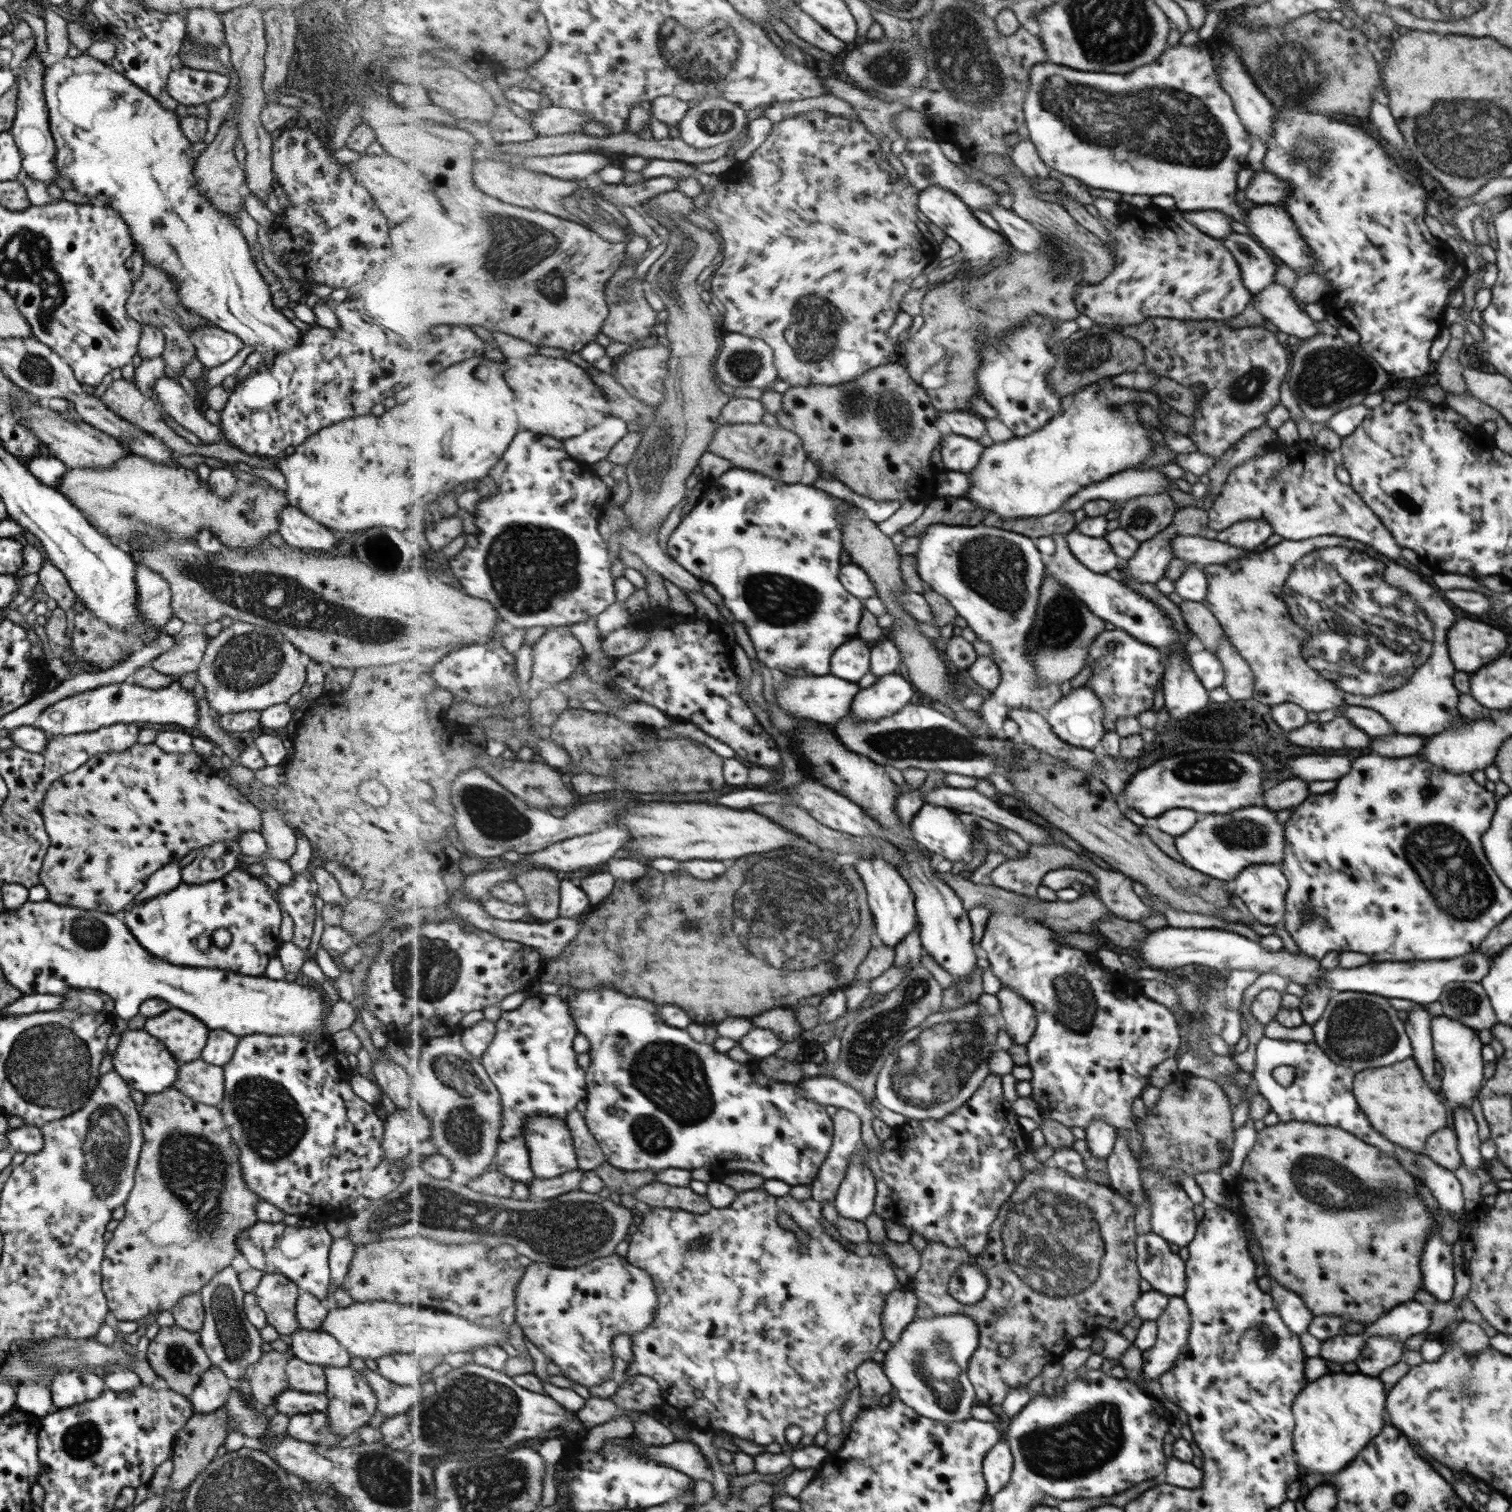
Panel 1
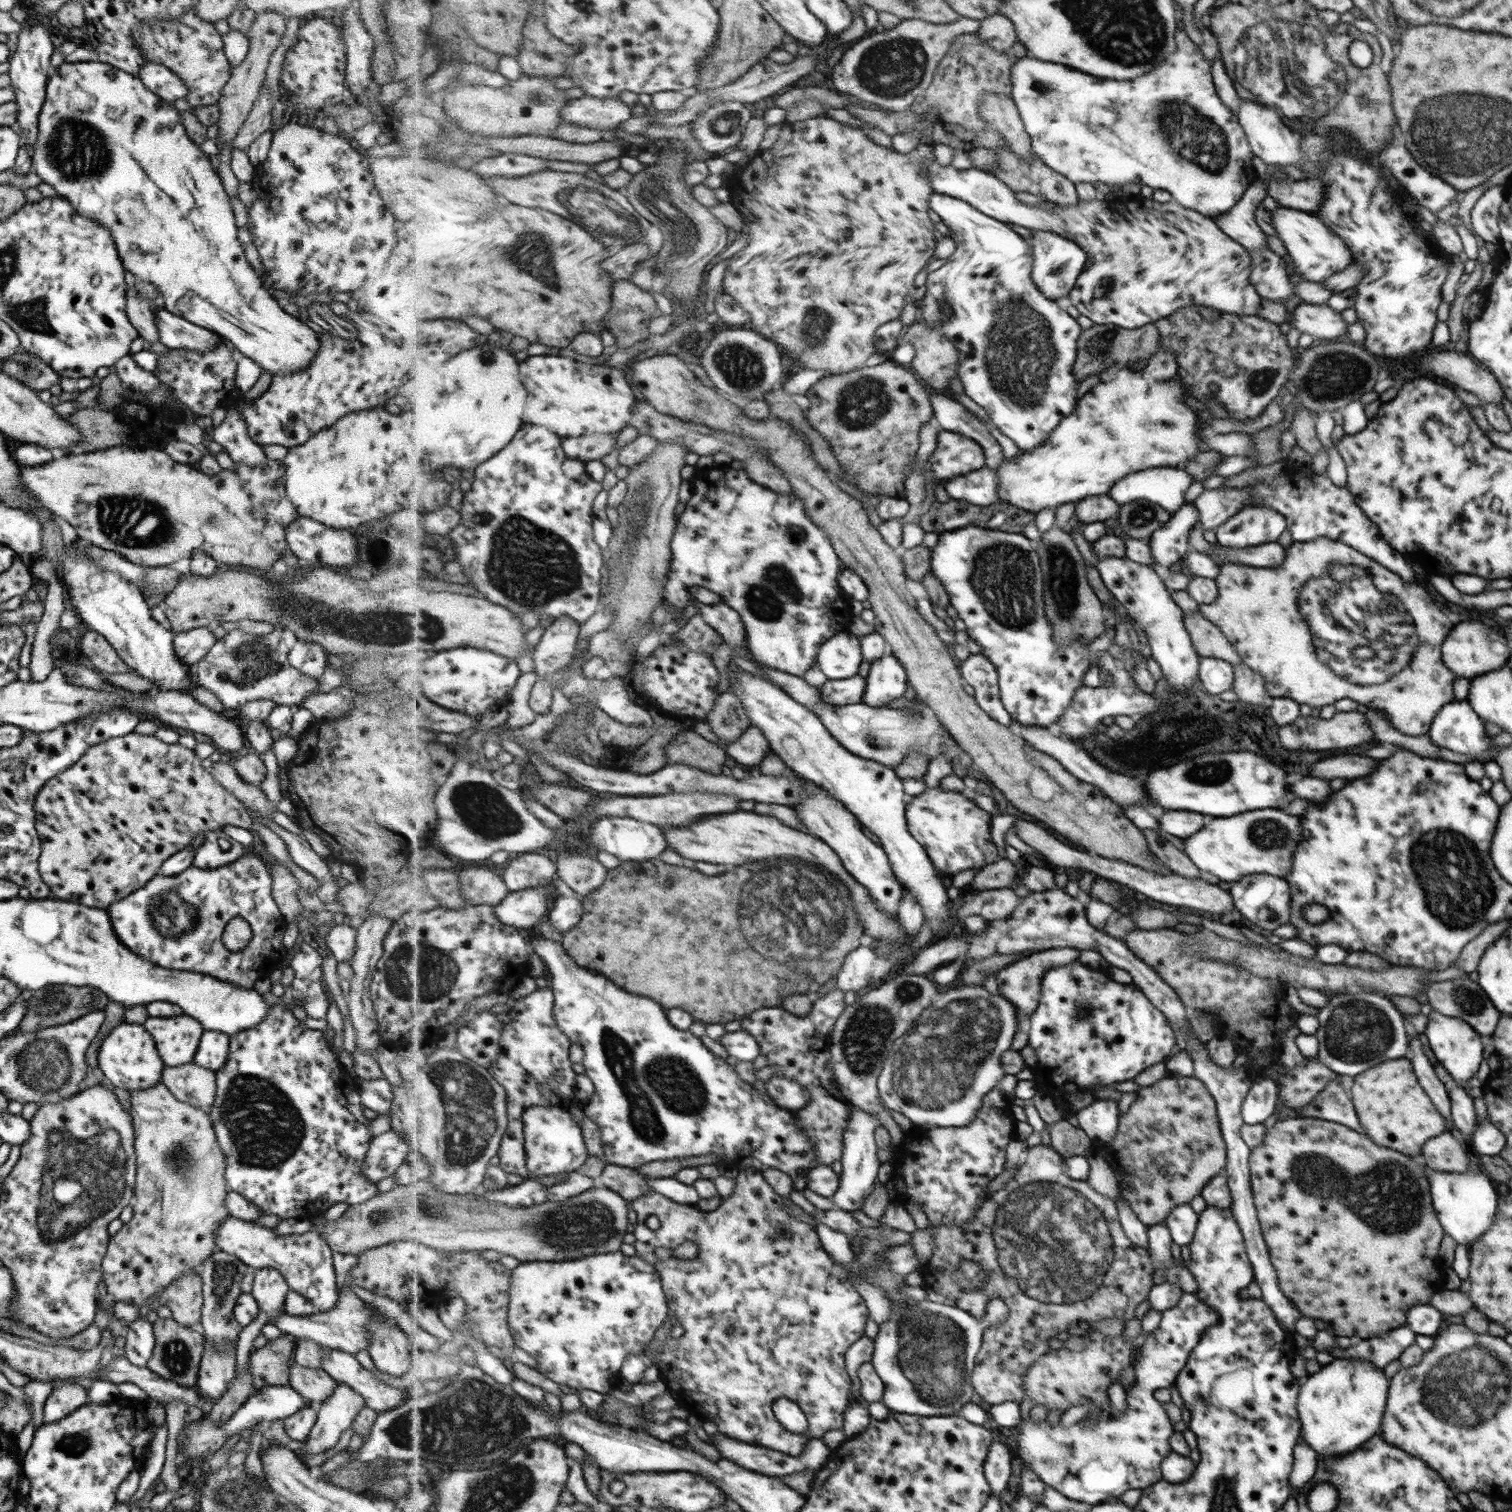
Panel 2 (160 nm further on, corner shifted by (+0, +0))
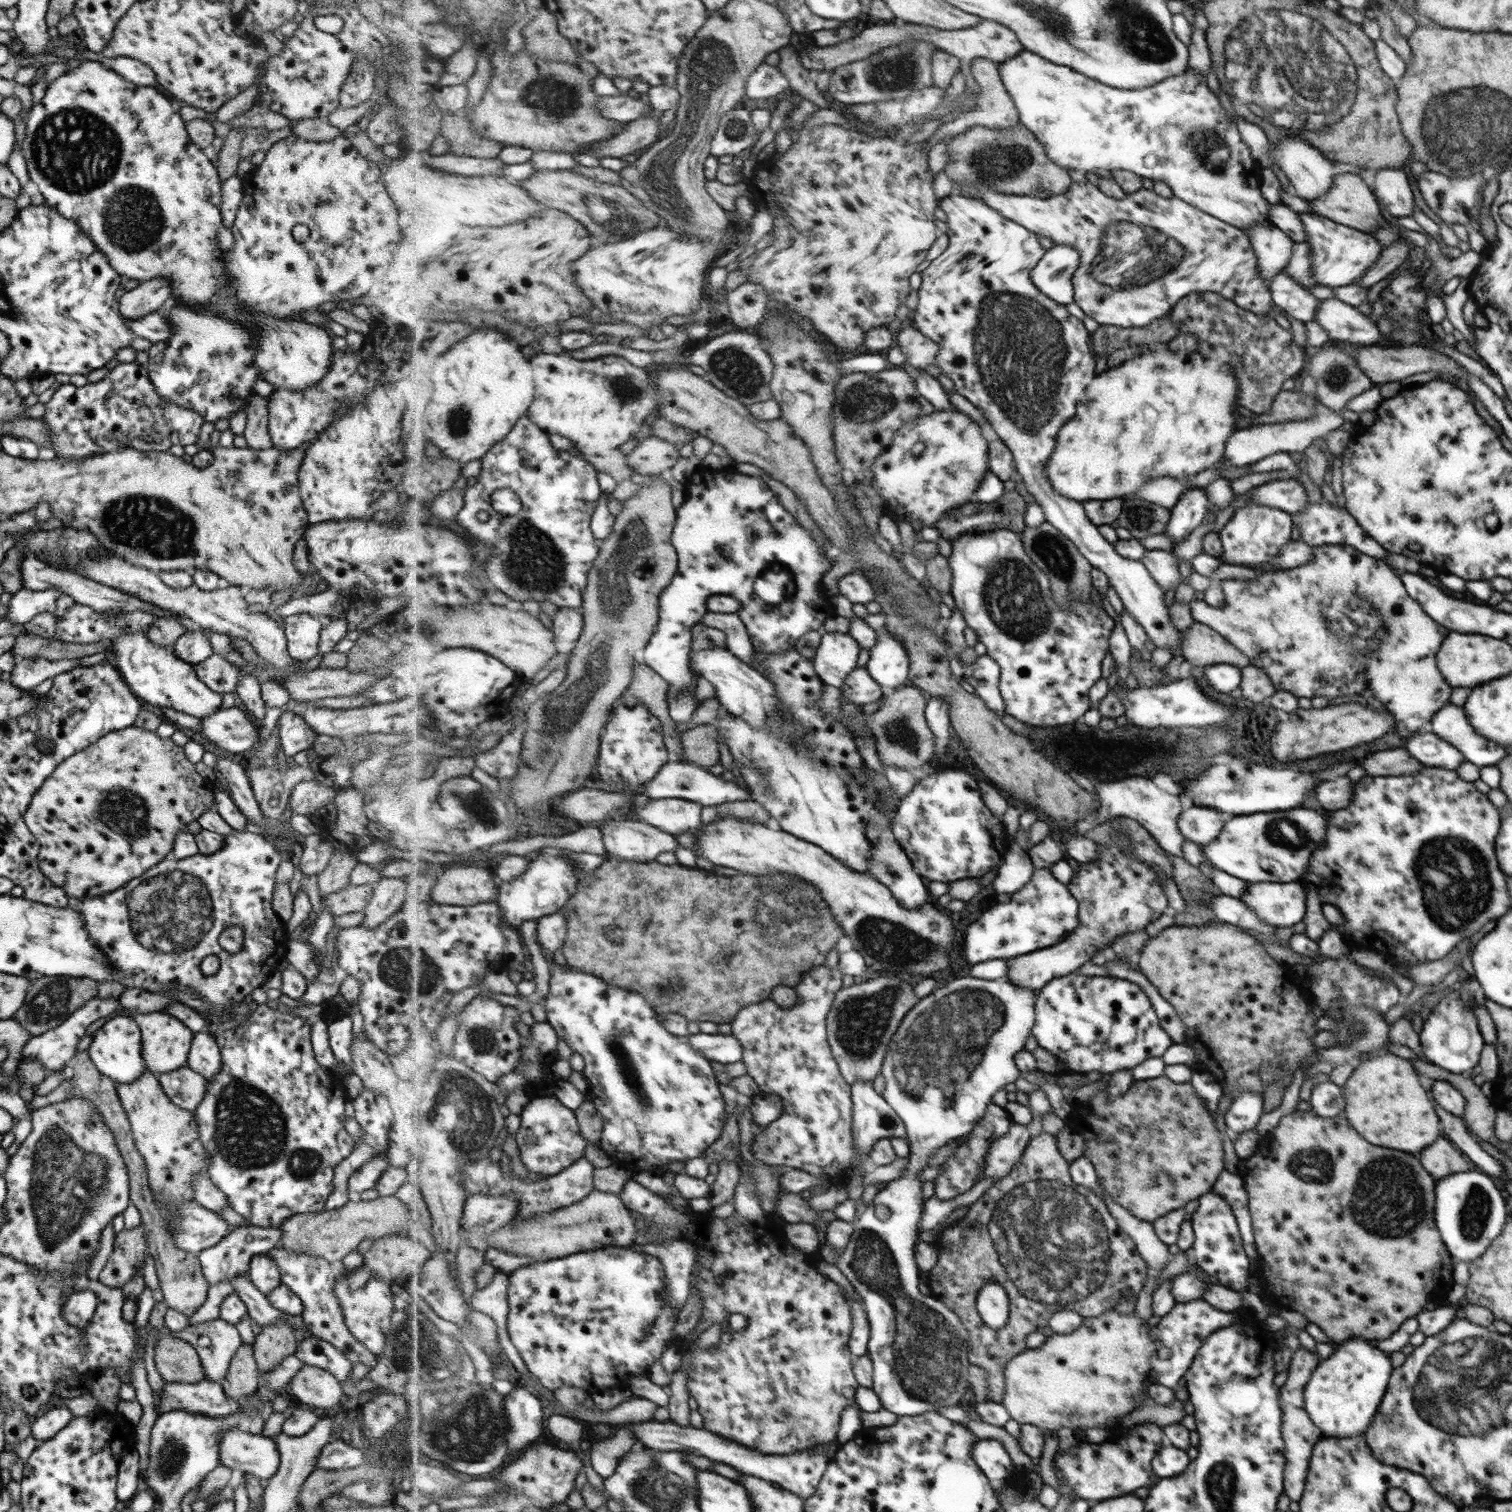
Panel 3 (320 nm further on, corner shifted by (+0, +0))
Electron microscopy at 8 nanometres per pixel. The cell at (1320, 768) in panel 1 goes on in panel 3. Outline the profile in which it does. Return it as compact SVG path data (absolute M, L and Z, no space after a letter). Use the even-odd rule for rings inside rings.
M1397 748L1397 750L1385 750L1367 756L1363 760L1363 766L1367 774L1373 776L1405 776L1415 774L1422 765L1415 758L1411 758L1403 748Z

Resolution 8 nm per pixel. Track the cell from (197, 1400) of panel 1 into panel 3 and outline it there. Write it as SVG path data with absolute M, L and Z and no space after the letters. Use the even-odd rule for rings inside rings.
M219 1318L187 1326L175 1336L195 1349L204 1379L216 1383L227 1374L229 1361L242 1343L235 1327Z

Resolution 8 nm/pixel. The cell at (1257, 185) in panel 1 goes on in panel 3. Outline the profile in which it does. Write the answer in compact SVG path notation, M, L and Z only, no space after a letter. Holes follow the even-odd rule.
M1340 174L1333 178L1330 189L1322 194L1319 199L1307 201L1311 213L1326 217L1337 224L1347 225L1349 228L1359 229L1361 232L1373 232L1382 224L1381 212L1377 208L1377 202L1372 189L1365 185L1358 175Z

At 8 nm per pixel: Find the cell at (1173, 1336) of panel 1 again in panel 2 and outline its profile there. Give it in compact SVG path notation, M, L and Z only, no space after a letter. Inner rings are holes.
M1182 1293L1180 1299L1167 1310L1160 1312L1159 1324L1146 1336L1143 1345L1139 1347L1139 1359L1135 1364L1135 1380L1133 1385L1124 1390L1126 1395L1125 1411L1116 1418L1108 1419L1109 1399L1102 1406L1097 1407L1097 1423L1095 1425L1076 1422L1070 1427L1061 1425L1050 1426L1043 1423L1031 1423L1027 1419L1021 1425L1019 1451L1017 1456L1021 1458L1023 1466L1047 1485L1061 1492L1071 1500L1083 1501L1090 1506L1111 1496L1121 1496L1125 1490L1131 1488L1142 1489L1151 1486L1154 1482L1162 1480L1161 1462L1174 1449L1171 1448L1170 1439L1173 1436L1175 1420L1171 1420L1171 1412L1167 1412L1167 1404L1159 1402L1159 1388L1169 1388L1178 1372L1183 1368L1188 1354L1199 1342L1203 1331L1216 1323L1218 1316L1194 1293Z

